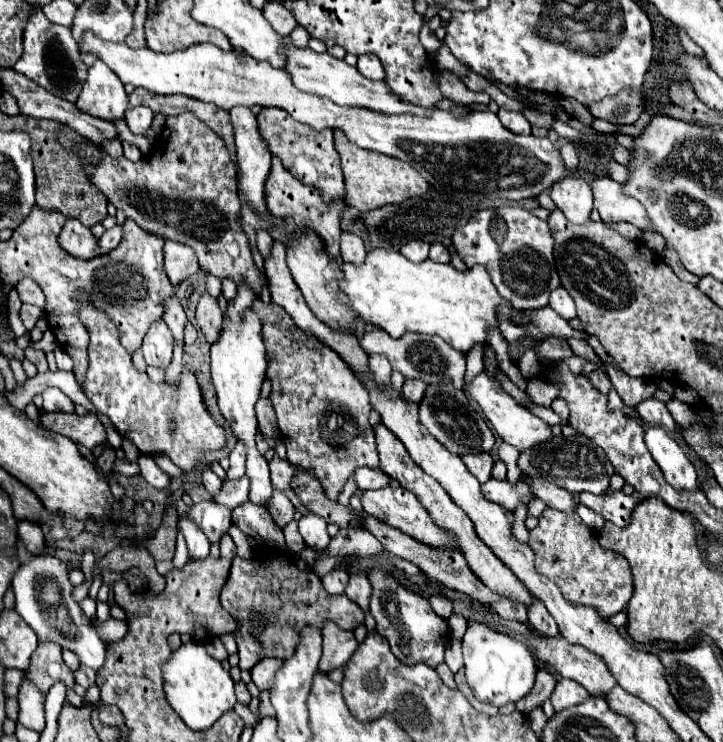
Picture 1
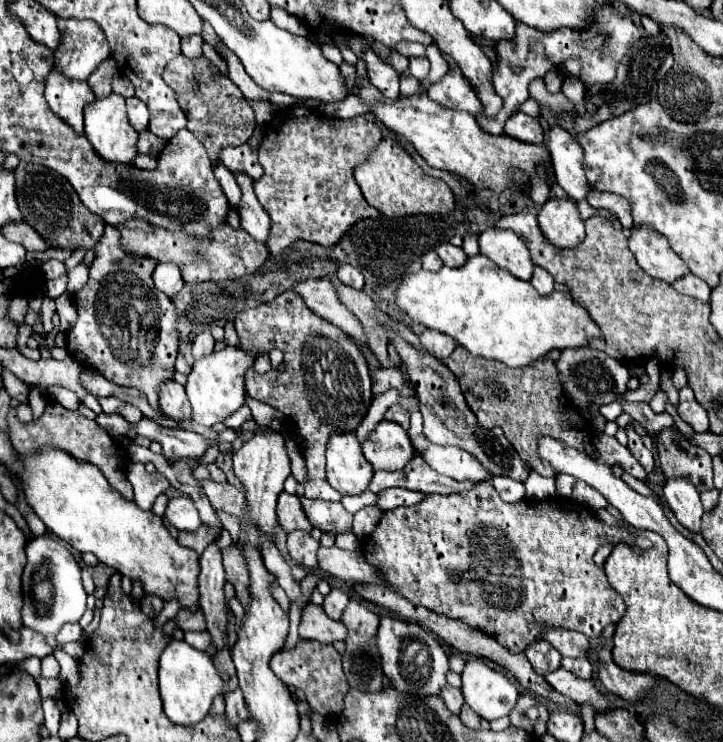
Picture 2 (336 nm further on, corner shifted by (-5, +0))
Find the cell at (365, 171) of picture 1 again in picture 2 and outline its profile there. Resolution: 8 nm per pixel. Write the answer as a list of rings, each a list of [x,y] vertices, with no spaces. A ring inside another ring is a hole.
[[[385,138],[371,154],[369,162],[355,168],[355,180],[361,186],[365,200],[387,218],[417,214],[447,216],[455,208],[455,194],[451,188],[443,180],[427,176],[421,166],[417,166],[417,162],[405,152],[405,148],[393,138]]]

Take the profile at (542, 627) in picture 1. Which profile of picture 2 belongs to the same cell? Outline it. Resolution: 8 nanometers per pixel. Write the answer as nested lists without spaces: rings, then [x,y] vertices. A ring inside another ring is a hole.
[[[563,658],[561,666],[573,674],[577,674],[577,678],[589,680],[591,678],[591,664],[589,660],[577,660],[577,658]]]

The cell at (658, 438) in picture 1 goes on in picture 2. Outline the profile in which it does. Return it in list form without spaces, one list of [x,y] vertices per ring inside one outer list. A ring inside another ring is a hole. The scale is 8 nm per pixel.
[[[683,478],[667,480],[663,486],[663,498],[665,498],[667,506],[673,510],[675,518],[689,532],[695,534],[701,530],[703,506],[699,500],[699,490],[693,490],[691,482],[685,482]]]

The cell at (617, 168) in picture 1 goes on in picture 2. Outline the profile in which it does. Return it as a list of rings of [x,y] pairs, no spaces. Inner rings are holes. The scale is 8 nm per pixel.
[[[565,78],[563,80],[563,88],[561,92],[575,104],[579,114],[585,114],[585,106],[583,106],[583,94],[585,94],[585,86],[581,84],[579,78]]]

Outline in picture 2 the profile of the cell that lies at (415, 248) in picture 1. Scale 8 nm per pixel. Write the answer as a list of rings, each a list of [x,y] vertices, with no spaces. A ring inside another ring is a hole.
[[[433,250],[423,256],[423,268],[425,268],[425,270],[429,270],[429,272],[439,272],[441,266],[443,266],[443,260],[441,260]]]

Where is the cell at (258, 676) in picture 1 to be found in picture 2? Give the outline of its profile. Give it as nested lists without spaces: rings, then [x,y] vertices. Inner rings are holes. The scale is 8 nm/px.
[[[299,640],[293,650],[281,650],[271,658],[271,670],[275,676],[287,686],[295,686],[303,690],[307,704],[319,712],[323,718],[335,722],[341,718],[343,700],[349,690],[345,682],[345,674],[341,668],[341,654],[331,644],[321,644],[313,640]]]

